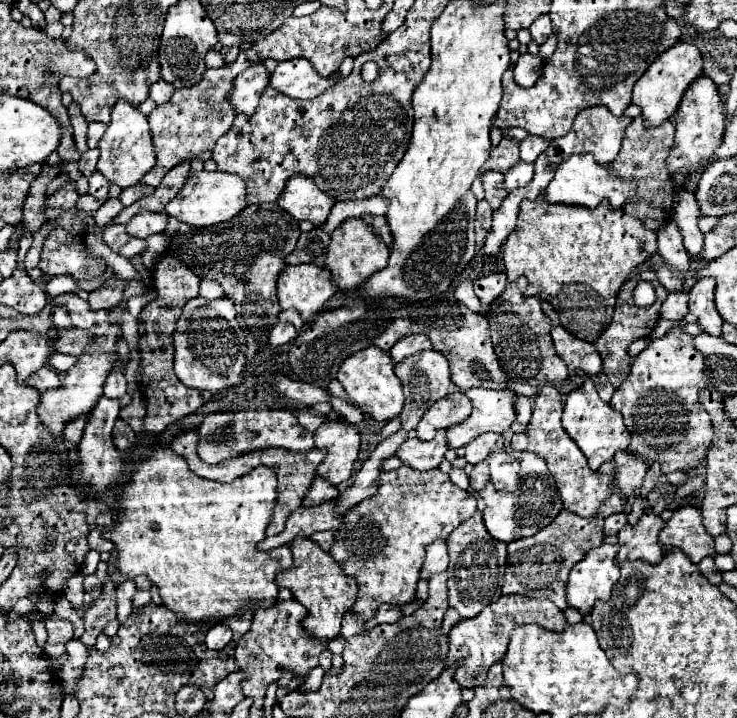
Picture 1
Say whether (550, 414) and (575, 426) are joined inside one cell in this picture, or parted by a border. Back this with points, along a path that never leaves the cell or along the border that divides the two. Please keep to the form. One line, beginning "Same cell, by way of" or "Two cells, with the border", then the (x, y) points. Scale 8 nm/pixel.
Two cells, with the border (564, 395), (563, 415), (561, 418), (562, 427), (576, 442), (582, 453), (584, 453), (590, 469), (597, 471), (604, 463), (613, 460)

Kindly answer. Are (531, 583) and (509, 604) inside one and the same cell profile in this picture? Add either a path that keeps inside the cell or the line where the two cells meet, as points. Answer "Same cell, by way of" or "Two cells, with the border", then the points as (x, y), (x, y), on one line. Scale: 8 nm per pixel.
Two cells, with the border (503, 595), (516, 594), (525, 595), (536, 599), (549, 599), (550, 601), (553, 601), (556, 604), (556, 607), (558, 607), (560, 611), (564, 612)

